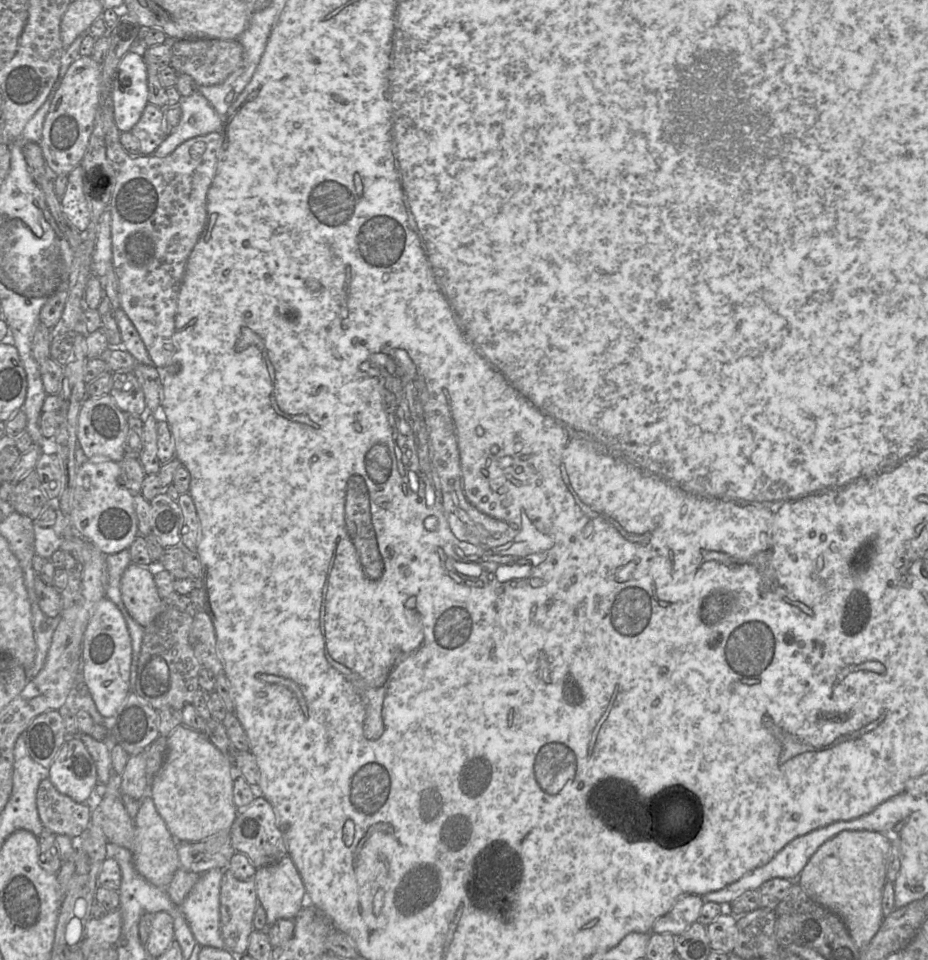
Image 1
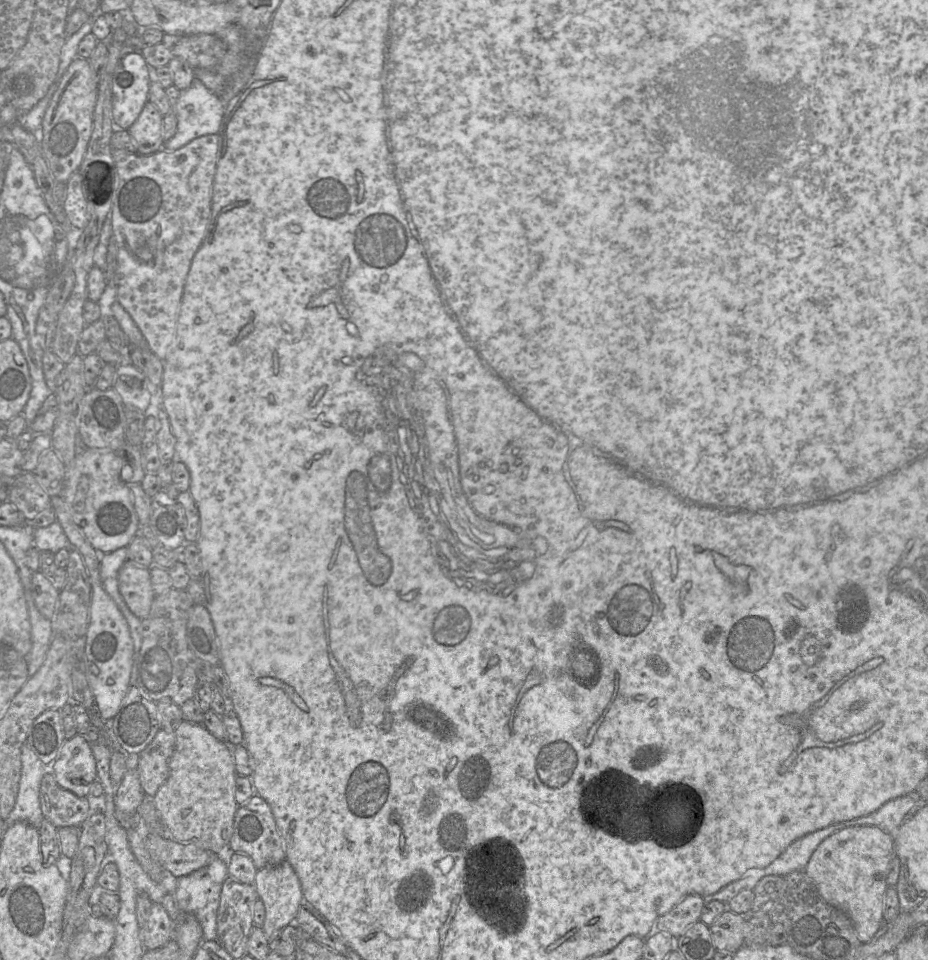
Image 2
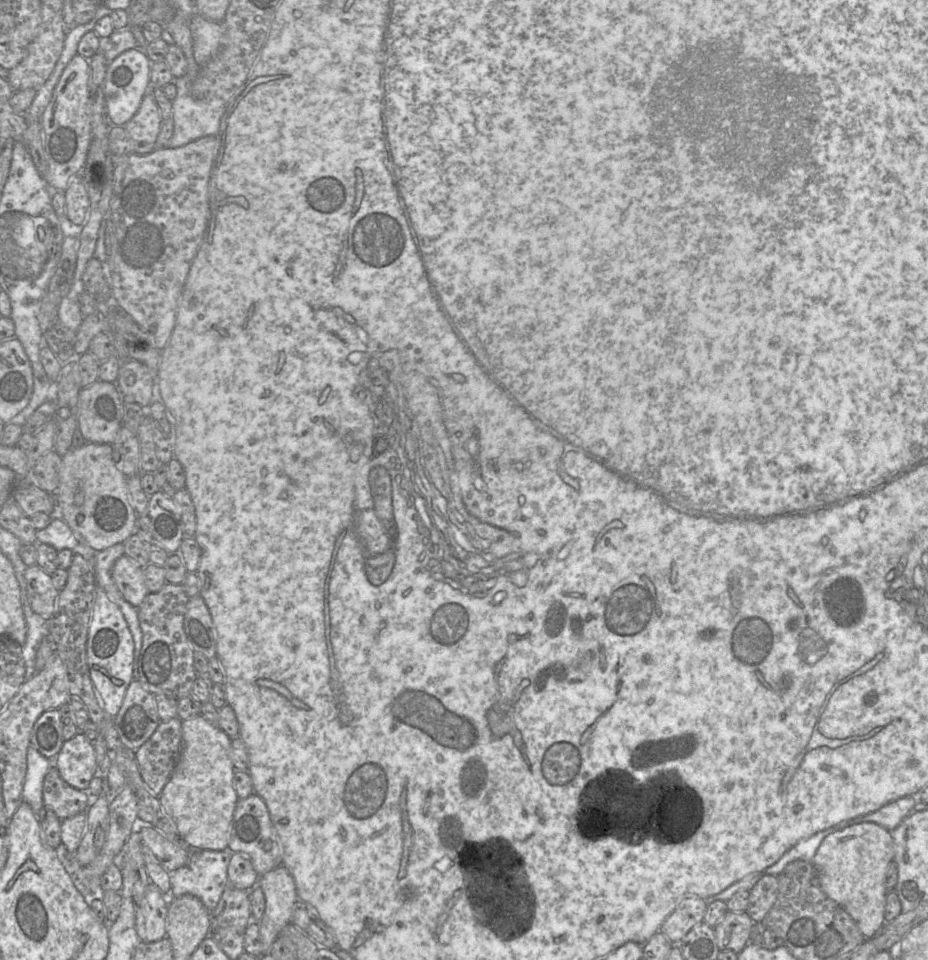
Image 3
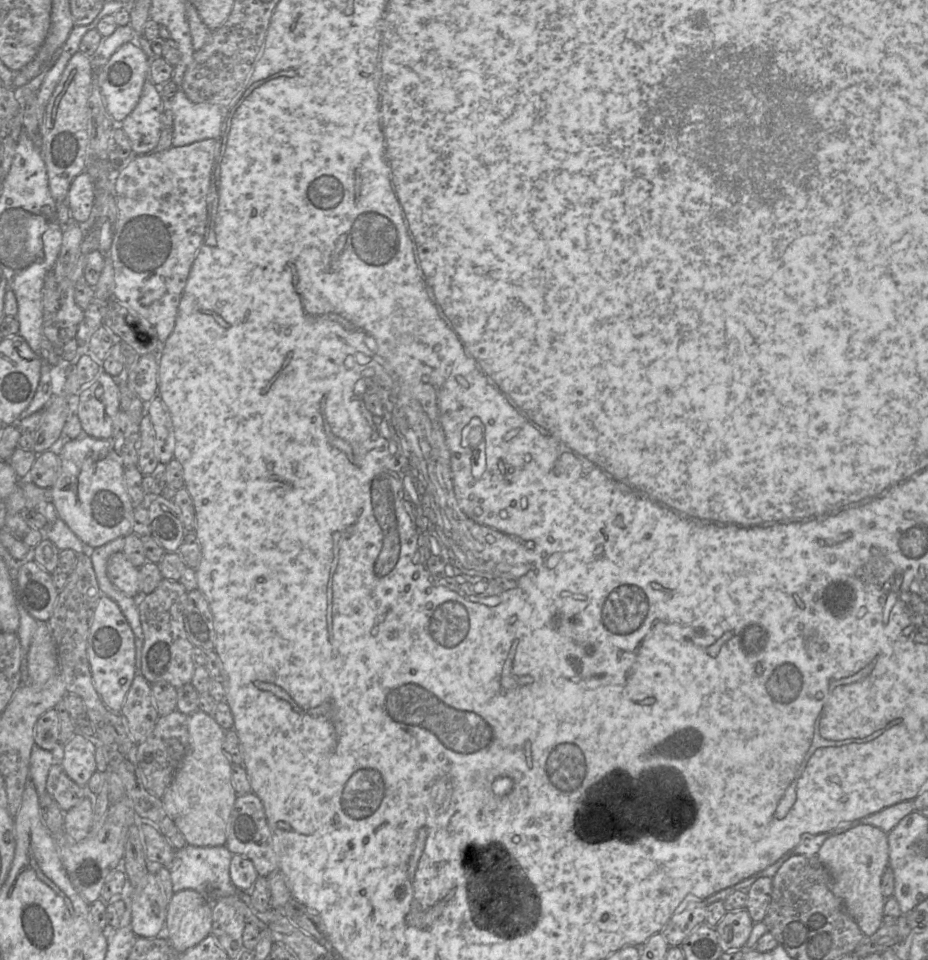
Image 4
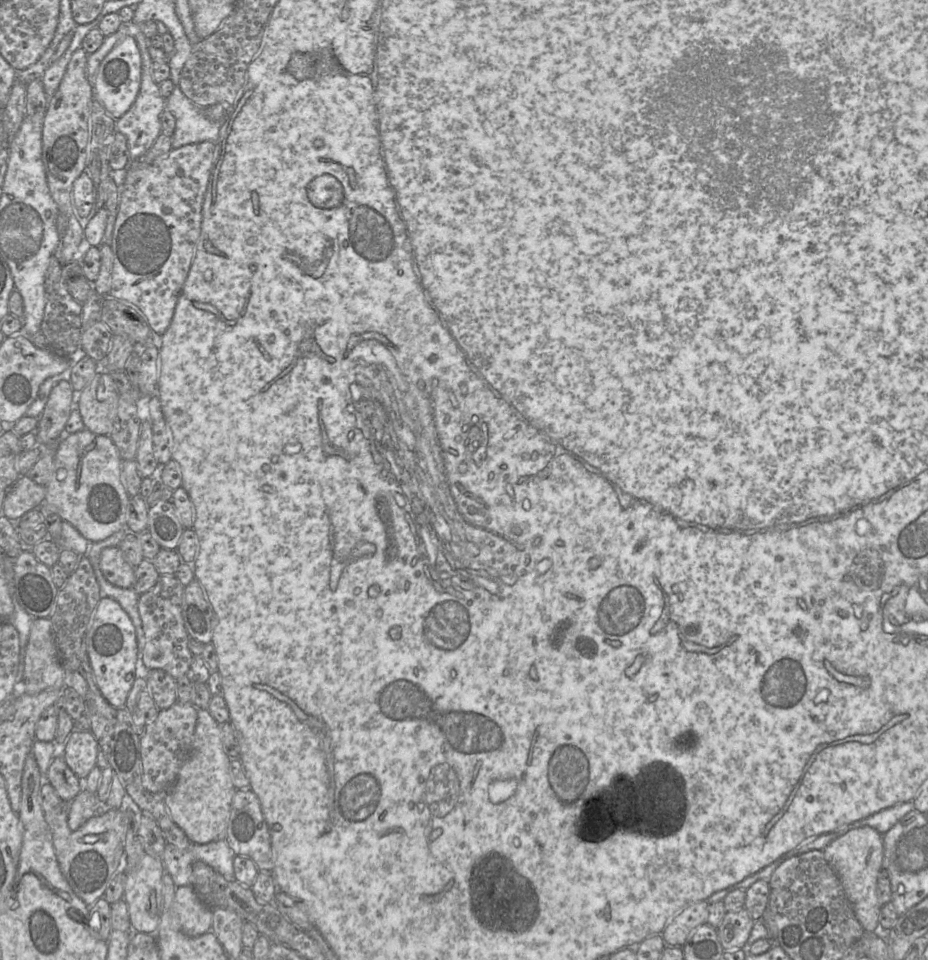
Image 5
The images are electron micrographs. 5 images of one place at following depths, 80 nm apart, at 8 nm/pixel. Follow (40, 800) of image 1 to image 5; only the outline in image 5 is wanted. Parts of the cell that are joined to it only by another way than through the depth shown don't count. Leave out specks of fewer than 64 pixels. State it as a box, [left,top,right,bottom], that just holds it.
[46,756,84,803]

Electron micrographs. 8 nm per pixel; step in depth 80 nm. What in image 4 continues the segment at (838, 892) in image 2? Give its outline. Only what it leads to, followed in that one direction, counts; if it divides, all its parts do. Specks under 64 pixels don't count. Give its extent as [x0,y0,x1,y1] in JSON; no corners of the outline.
[817,824,889,937]

